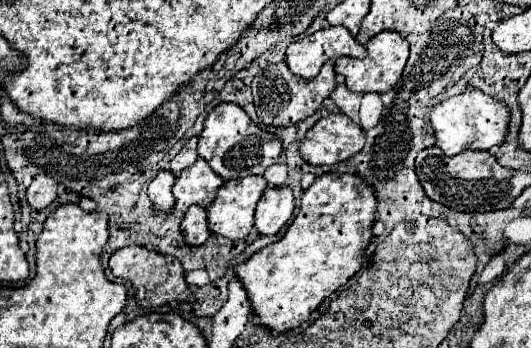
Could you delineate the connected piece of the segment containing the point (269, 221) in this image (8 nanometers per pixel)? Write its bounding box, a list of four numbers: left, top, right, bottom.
[255,187,293,235]

